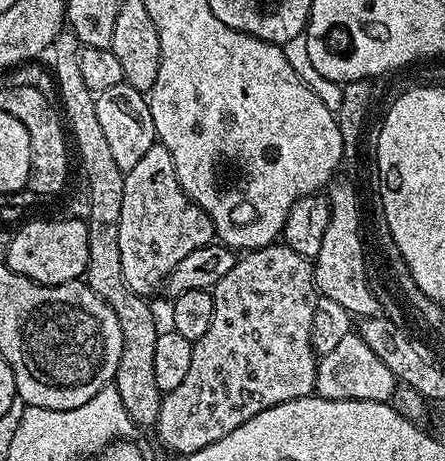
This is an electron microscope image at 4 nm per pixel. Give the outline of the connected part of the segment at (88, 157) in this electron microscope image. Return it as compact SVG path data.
M63 32L56 36L48 51L49 69L56 83L61 113L72 139L73 149L78 149L78 162L86 173L86 214L84 221L88 228L88 264L84 281L86 285L107 302L120 320L122 333L122 351L120 364L112 385L119 390L120 397L127 409L128 416L135 427L153 427L160 412L164 395L156 384L156 372L152 369L156 340L160 325L154 319L154 310L143 295L132 292L124 280L124 267L120 264L120 208L126 199L124 180L126 175L112 156L108 139L104 136L100 119L96 116L95 95L84 84L80 73L78 51L80 43L72 32Z

